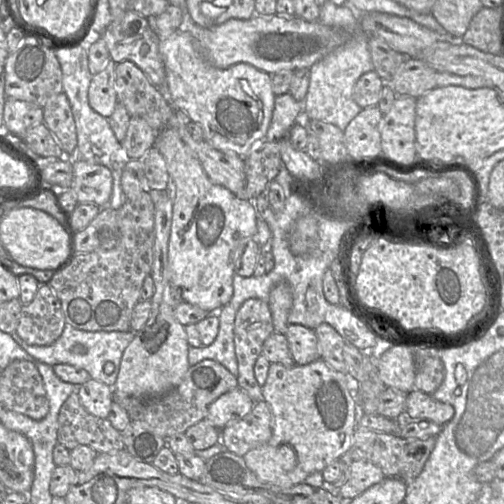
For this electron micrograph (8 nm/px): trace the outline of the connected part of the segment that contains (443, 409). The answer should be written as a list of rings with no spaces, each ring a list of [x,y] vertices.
[[[413,389],[407,395],[406,416],[412,419],[426,419],[444,425],[455,413],[454,407],[435,399],[432,395]]]

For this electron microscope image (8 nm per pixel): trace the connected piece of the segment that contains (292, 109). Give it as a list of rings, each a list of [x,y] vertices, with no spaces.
[[[290,94],[276,96],[271,123],[267,131],[267,141],[280,141],[290,128],[299,121],[302,113],[302,103],[296,101]]]

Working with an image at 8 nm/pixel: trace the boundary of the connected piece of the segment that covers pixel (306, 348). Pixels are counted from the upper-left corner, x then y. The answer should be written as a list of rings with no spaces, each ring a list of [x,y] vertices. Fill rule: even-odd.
[[[289,324],[285,335],[295,364],[305,365],[320,358],[319,341],[314,329]]]

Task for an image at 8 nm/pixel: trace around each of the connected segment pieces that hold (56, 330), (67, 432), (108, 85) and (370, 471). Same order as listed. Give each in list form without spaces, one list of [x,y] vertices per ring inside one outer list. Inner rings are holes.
[[[41,284],[33,300],[22,306],[17,337],[28,345],[49,346],[66,326],[61,303],[54,290]]]
[[[76,392],[67,398],[59,410],[57,441],[69,450],[88,446],[98,454],[124,450],[121,432],[107,419],[88,413]]]
[[[110,61],[106,68],[94,74],[88,90],[88,102],[91,108],[108,118],[119,102],[115,88],[116,63]]]
[[[354,460],[347,480],[336,491],[344,500],[351,500],[384,478],[385,474],[379,466],[368,460]]]

